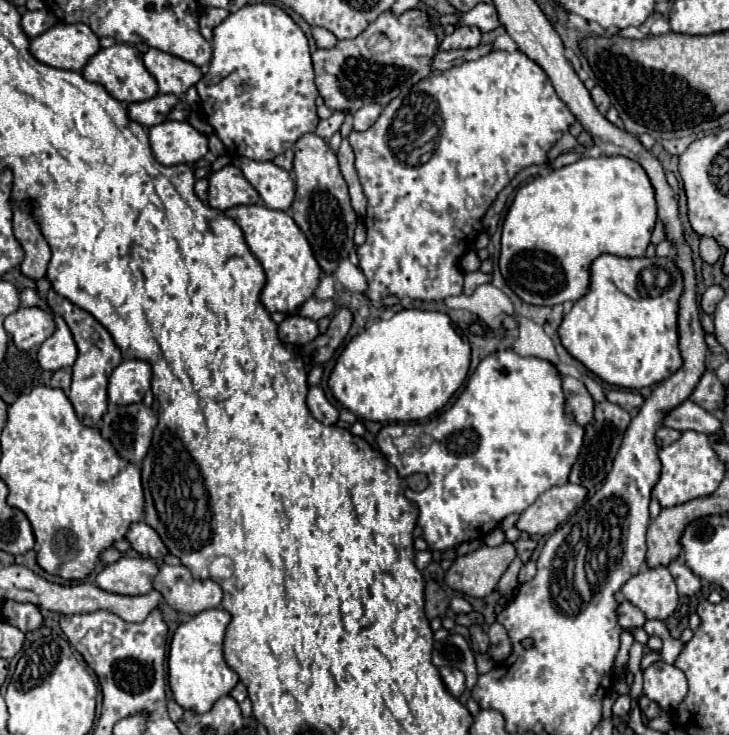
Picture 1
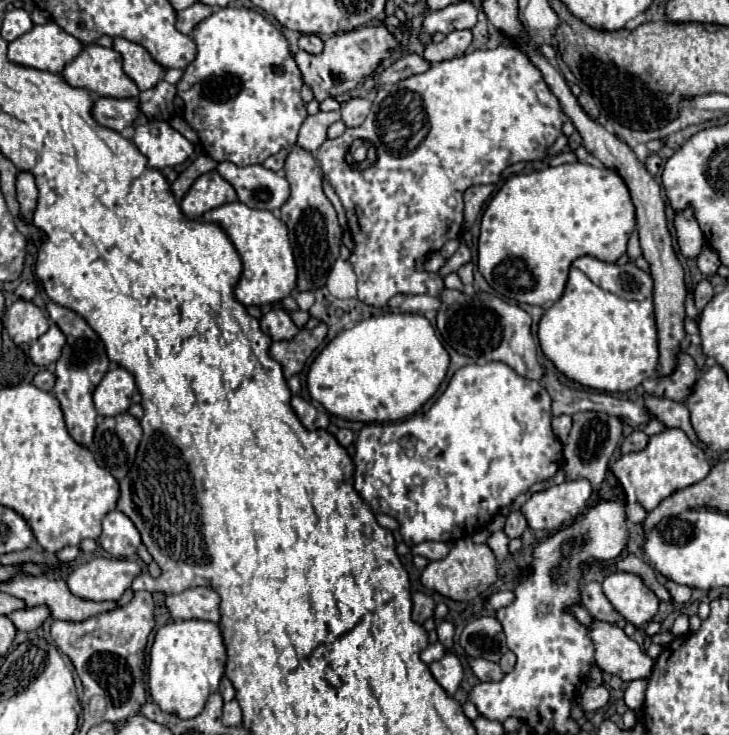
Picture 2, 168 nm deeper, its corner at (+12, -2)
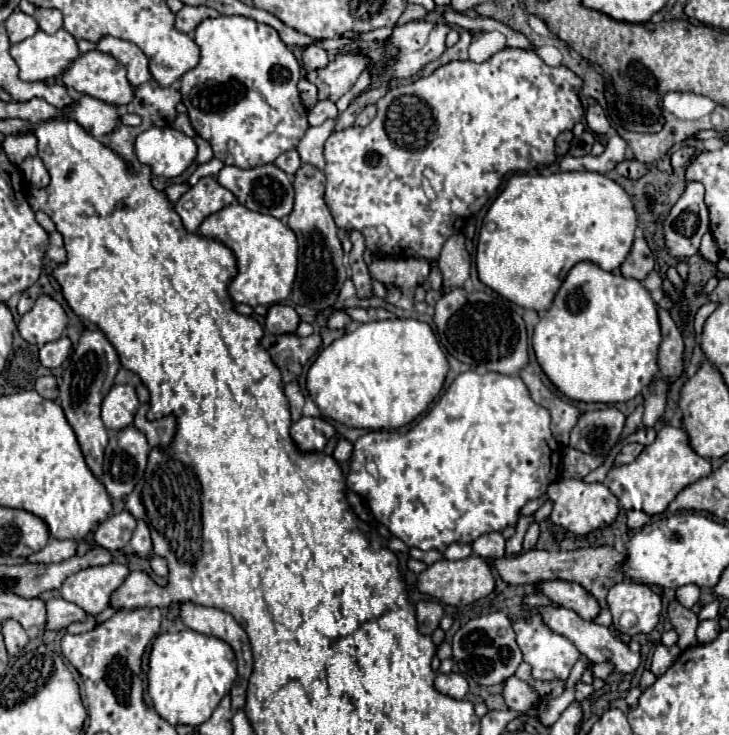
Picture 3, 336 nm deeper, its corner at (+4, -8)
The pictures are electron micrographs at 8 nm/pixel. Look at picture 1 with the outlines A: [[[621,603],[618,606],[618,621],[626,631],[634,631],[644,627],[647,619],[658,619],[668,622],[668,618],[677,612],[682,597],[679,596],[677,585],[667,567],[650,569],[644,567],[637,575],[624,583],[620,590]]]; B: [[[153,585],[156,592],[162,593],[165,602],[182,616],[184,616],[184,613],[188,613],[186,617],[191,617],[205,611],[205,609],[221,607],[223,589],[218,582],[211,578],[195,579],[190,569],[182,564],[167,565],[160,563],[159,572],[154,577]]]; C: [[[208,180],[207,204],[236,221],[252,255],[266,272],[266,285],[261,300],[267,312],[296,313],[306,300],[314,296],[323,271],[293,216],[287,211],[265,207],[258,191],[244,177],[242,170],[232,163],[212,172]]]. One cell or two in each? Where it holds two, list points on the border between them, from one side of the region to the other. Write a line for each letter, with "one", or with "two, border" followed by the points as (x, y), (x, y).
A: two, border (621, 599), (631, 602), (647, 618)
B: one
C: two, border (261, 203), (238, 204), (222, 211)

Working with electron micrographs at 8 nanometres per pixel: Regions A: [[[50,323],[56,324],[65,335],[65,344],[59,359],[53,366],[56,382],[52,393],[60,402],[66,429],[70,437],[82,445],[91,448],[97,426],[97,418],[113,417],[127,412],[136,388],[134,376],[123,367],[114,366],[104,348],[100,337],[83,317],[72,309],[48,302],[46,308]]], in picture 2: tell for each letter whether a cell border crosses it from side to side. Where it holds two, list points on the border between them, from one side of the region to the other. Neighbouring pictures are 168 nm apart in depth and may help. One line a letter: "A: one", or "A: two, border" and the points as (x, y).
A: two, border (111, 368), (103, 375), (92, 393), (93, 407), (99, 415)

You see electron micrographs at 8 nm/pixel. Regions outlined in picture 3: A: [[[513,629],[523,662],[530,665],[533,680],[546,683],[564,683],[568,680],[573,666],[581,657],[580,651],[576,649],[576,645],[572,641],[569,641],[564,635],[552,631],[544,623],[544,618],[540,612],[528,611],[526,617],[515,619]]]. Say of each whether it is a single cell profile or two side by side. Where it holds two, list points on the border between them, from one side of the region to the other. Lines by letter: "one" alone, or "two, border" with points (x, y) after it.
A: one

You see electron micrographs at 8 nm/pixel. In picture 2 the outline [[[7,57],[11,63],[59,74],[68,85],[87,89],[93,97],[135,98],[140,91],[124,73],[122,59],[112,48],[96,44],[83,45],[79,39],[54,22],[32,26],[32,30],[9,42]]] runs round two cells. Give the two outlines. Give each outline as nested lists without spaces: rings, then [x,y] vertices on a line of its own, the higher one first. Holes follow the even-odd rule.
[[[49,22],[44,25],[34,24],[31,31],[9,42],[7,57],[11,63],[16,65],[31,67],[40,71],[49,71],[49,73],[60,75],[64,67],[82,52],[83,46],[79,39],[64,31],[62,27],[54,22]]]
[[[94,43],[87,44],[83,46],[82,52],[64,67],[60,76],[71,87],[87,89],[93,97],[135,98],[140,91],[136,83],[124,73],[121,61],[121,56],[114,49]]]

